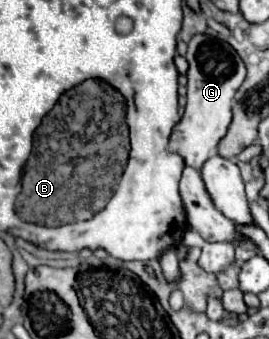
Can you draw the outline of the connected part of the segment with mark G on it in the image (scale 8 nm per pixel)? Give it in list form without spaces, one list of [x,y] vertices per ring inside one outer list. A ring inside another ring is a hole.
[[[208,34],[192,36],[192,40],[188,42],[186,60],[190,64],[186,74],[188,104],[182,120],[174,128],[170,148],[180,156],[184,156],[186,166],[200,170],[202,164],[216,154],[218,142],[226,136],[232,118],[232,98],[246,78],[246,66],[242,64],[242,58],[238,56],[238,52],[234,52],[234,48],[228,42],[212,38]]]

